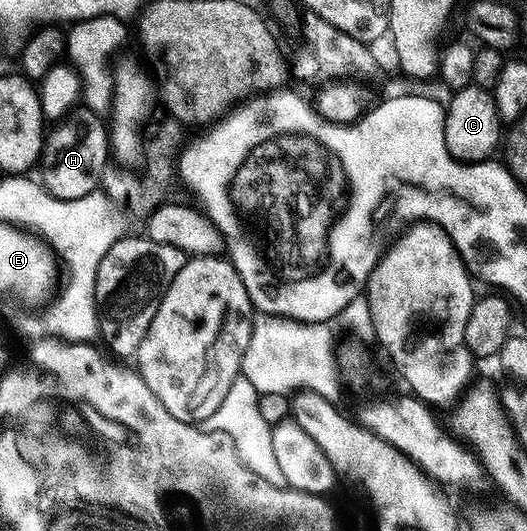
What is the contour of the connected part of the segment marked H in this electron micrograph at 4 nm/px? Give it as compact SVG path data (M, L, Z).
M74 107L57 124L44 137L40 183L56 199L84 199L84 195L101 186L102 176L108 168L106 160L112 157L107 122L88 108Z

